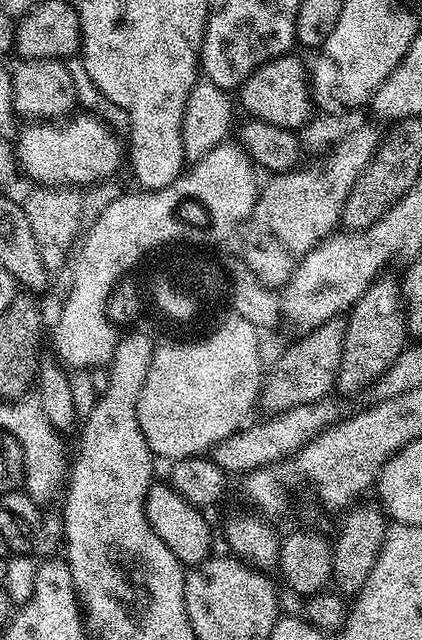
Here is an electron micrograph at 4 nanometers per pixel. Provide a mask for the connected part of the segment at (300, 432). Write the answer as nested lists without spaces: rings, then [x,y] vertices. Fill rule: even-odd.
[[[329,395],[318,399],[309,405],[299,405],[293,409],[288,409],[284,413],[277,413],[269,416],[269,421],[264,421],[261,425],[249,423],[234,435],[222,439],[210,451],[210,456],[222,471],[229,475],[247,475],[255,469],[264,469],[267,465],[274,465],[282,461],[289,460],[306,443],[313,441],[322,431],[326,431],[330,426],[341,420],[340,405],[335,401],[335,396]]]

